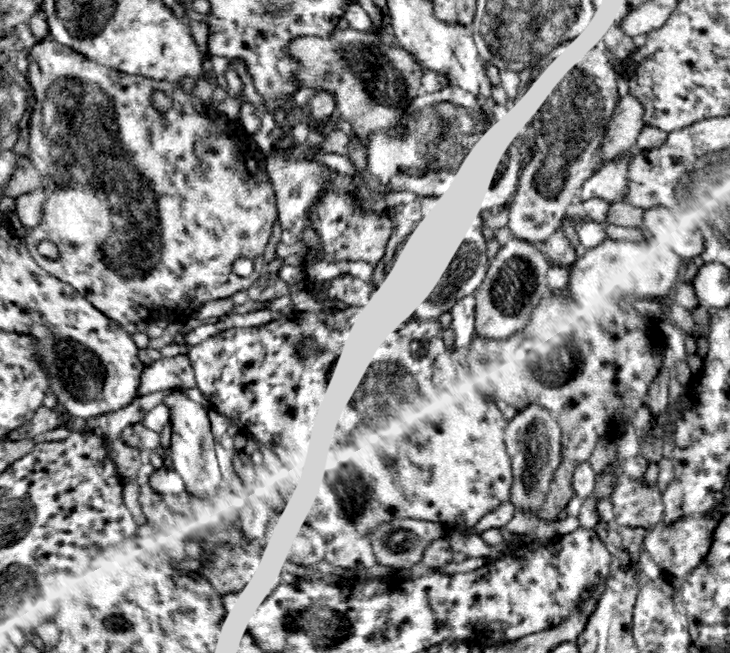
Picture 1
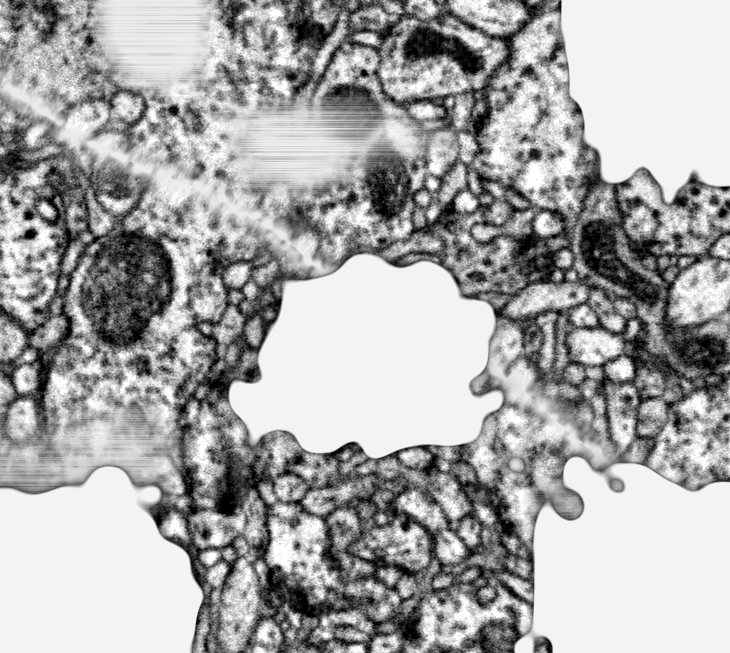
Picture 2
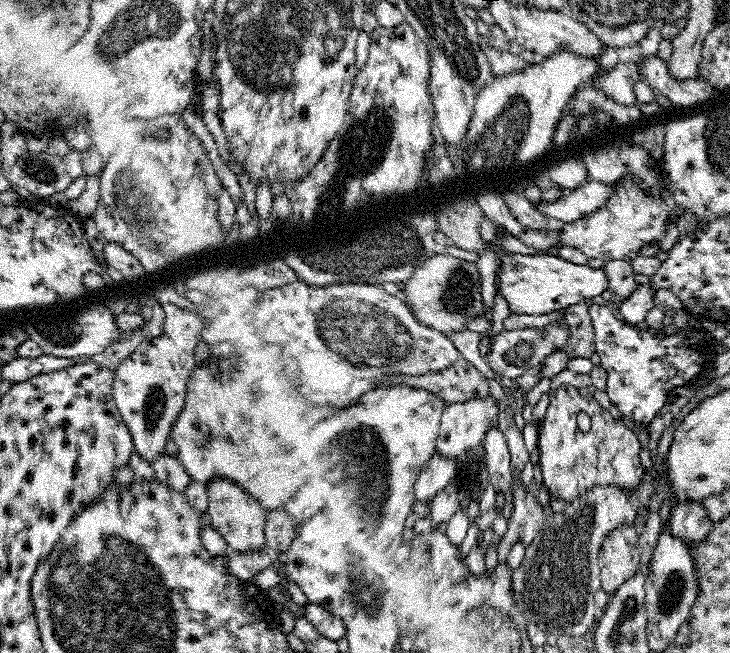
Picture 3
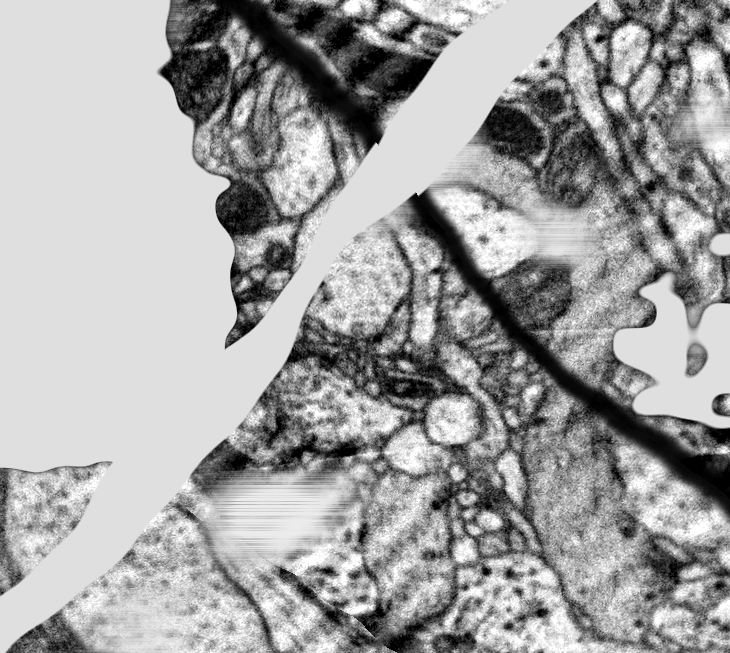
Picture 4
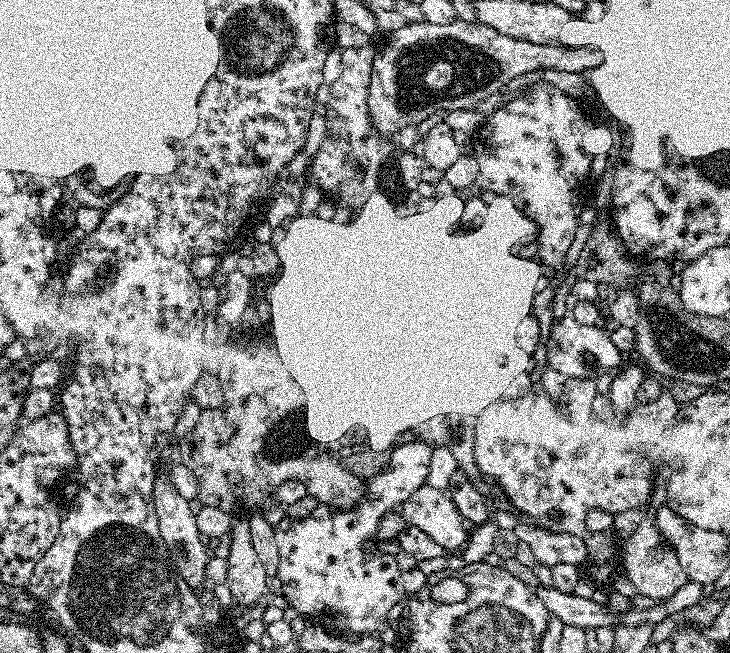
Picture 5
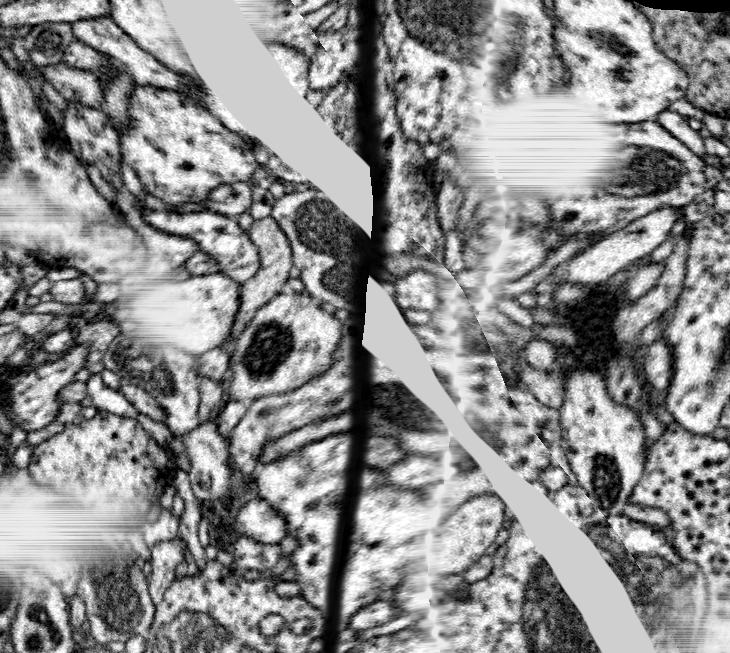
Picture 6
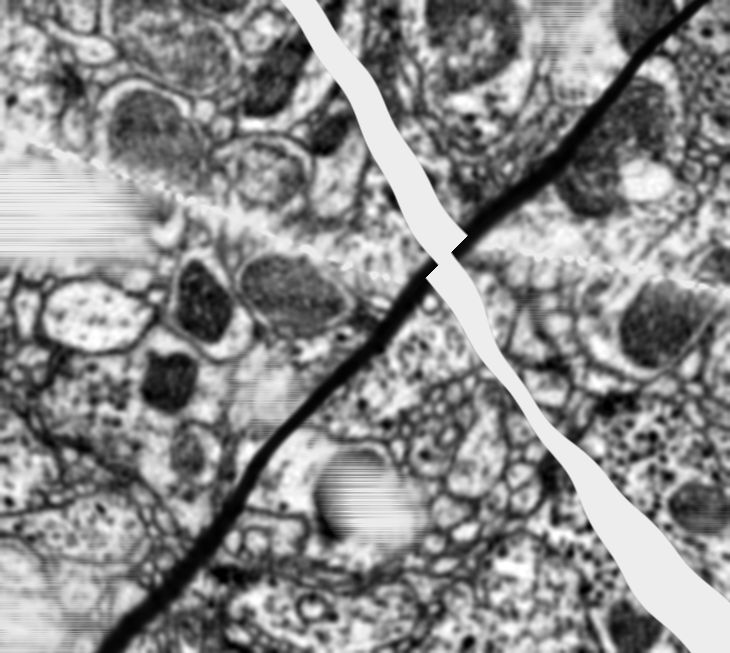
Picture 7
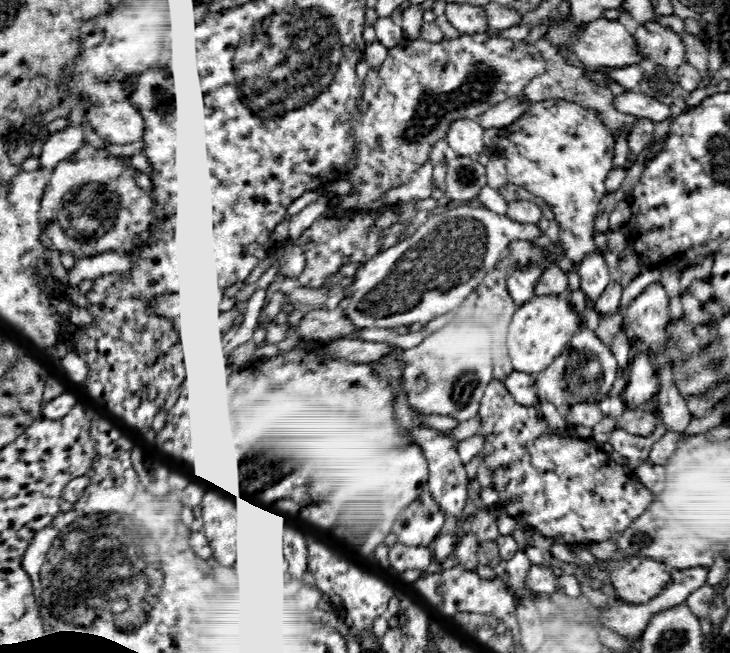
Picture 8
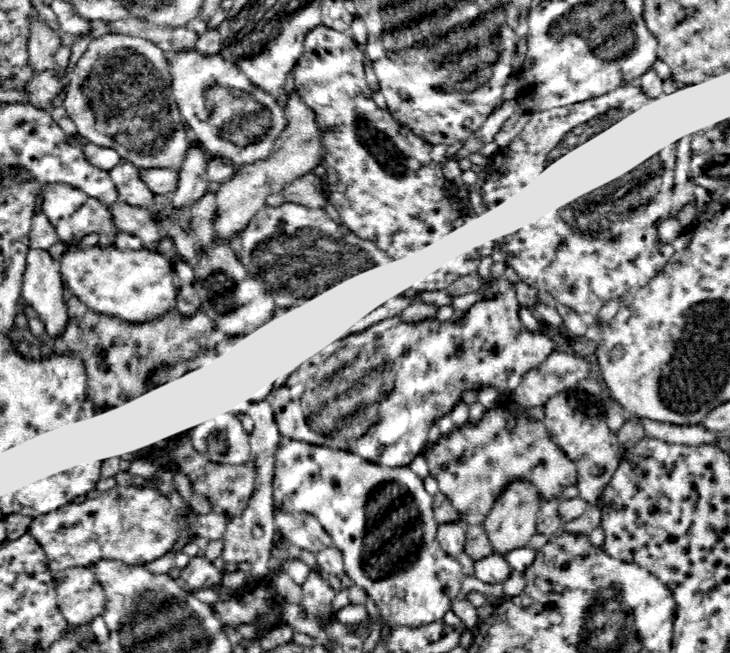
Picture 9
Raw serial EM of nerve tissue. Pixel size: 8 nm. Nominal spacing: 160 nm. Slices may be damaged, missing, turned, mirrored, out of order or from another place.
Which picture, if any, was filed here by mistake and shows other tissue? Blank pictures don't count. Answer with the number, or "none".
4

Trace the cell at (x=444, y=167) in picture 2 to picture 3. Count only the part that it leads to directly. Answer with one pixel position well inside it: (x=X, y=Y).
(x=427, y=2)

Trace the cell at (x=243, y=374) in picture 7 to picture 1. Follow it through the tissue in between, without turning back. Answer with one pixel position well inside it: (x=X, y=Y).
(x=462, y=322)

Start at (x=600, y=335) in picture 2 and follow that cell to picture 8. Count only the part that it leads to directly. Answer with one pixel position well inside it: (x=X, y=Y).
(x=584, y=370)

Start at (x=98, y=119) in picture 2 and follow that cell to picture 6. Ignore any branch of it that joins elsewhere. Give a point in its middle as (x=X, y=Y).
(x=671, y=122)

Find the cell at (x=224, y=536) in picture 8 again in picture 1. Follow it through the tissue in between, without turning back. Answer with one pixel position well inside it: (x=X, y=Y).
(x=194, y=450)

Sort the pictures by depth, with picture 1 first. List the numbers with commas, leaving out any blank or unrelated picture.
1, 7, 9, 3, 6, 8, 5, 2

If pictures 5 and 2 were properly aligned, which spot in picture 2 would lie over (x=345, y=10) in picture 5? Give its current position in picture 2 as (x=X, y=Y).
(x=346, y=6)

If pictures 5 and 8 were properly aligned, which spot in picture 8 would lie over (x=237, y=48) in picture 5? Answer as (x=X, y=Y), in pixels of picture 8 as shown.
(x=263, y=73)

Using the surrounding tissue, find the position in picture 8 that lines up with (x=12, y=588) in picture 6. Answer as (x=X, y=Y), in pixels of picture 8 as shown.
(x=695, y=603)

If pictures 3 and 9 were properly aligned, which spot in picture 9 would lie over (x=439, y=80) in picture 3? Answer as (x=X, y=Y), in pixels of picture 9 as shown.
(x=282, y=59)

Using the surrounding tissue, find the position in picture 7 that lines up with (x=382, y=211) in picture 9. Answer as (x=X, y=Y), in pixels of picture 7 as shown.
(x=391, y=264)

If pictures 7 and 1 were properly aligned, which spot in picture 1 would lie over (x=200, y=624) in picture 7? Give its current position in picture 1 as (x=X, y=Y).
(x=501, y=633)

